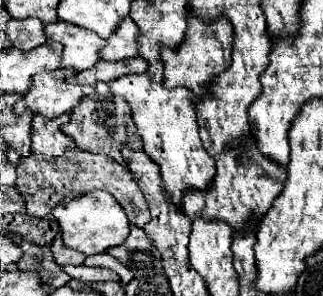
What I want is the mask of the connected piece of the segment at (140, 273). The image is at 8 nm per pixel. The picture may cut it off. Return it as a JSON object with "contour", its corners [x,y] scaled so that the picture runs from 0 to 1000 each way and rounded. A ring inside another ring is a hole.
{"contour":[[[415,760],[402,767],[396,807],[378,828],[334,841],[334,855],[353,861],[372,889],[384,889],[415,922],[415,936],[471,936],[508,916],[495,855],[452,807],[446,780]]]}

